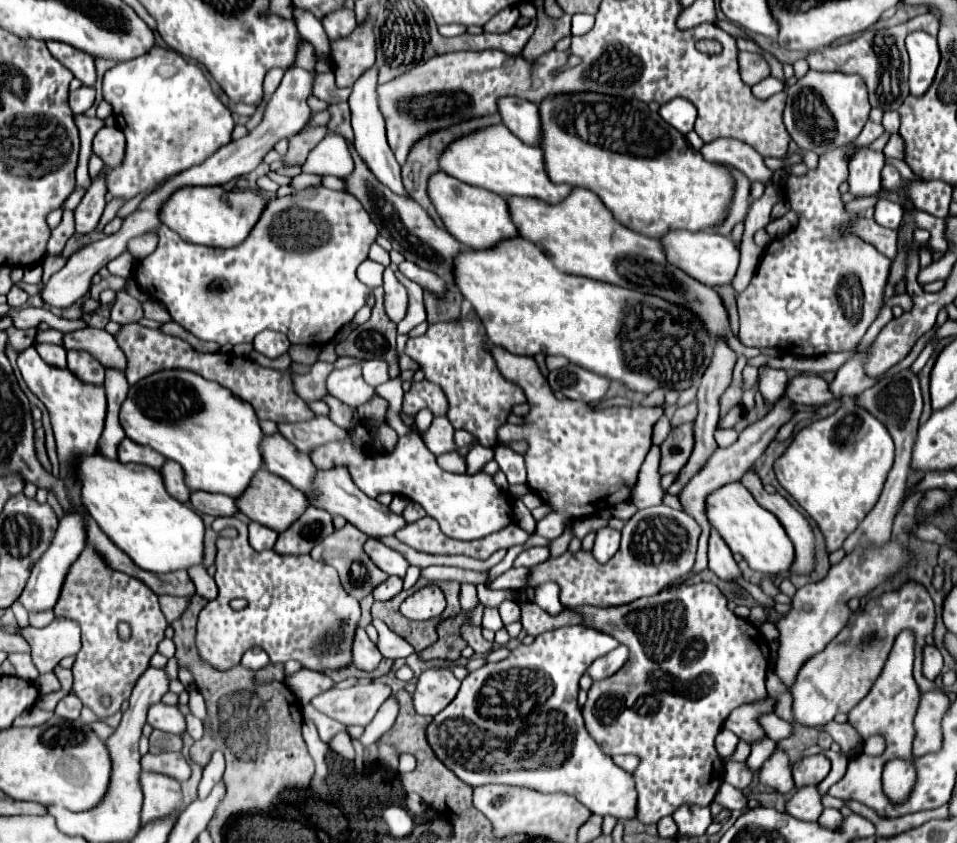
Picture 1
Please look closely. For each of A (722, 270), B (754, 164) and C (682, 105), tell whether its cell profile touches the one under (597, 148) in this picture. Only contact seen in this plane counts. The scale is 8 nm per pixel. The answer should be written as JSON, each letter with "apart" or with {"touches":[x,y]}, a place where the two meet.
{"A":{"touches":[687,230]},"B":{"touches":[711,160]},"C":{"touches":[670,124]}}

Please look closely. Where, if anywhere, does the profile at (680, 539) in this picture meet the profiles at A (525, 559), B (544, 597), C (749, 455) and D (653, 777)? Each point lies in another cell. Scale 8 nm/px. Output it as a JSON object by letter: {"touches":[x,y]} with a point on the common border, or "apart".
{"A":{"touches":[541,562]},"B":{"touches":[558,586]},"C":{"touches":[697,540]},"D":{"touches":[619,604]}}

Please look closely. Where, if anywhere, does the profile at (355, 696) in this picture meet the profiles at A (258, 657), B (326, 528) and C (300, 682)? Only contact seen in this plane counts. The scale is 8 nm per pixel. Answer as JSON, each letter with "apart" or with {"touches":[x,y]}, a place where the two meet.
{"A":"apart","B":"apart","C":{"touches":[320,693]}}

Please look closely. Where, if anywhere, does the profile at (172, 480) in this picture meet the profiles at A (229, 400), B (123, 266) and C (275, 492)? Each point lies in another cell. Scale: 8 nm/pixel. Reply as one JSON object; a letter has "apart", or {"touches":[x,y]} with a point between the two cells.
{"A":{"touches":[183,473]},"B":"apart","C":"apart"}

